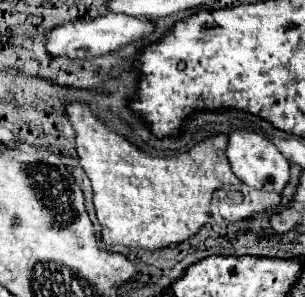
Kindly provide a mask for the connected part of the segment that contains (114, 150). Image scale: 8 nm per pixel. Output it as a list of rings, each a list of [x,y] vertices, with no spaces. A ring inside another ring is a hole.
[[[68,102],[66,104],[66,118],[70,120],[76,136],[76,150],[80,156],[80,166],[86,170],[92,190],[94,190],[94,208],[98,222],[102,226],[102,242],[104,244],[124,244],[130,248],[164,248],[178,244],[192,234],[196,234],[208,220],[208,204],[212,198],[212,192],[226,184],[240,184],[240,180],[230,172],[228,158],[224,154],[226,150],[226,134],[210,136],[202,142],[198,142],[188,152],[178,154],[160,154],[152,156],[142,152],[138,146],[134,146],[128,138],[116,134],[110,130],[102,120],[98,120],[92,114],[90,104],[86,102]]]

